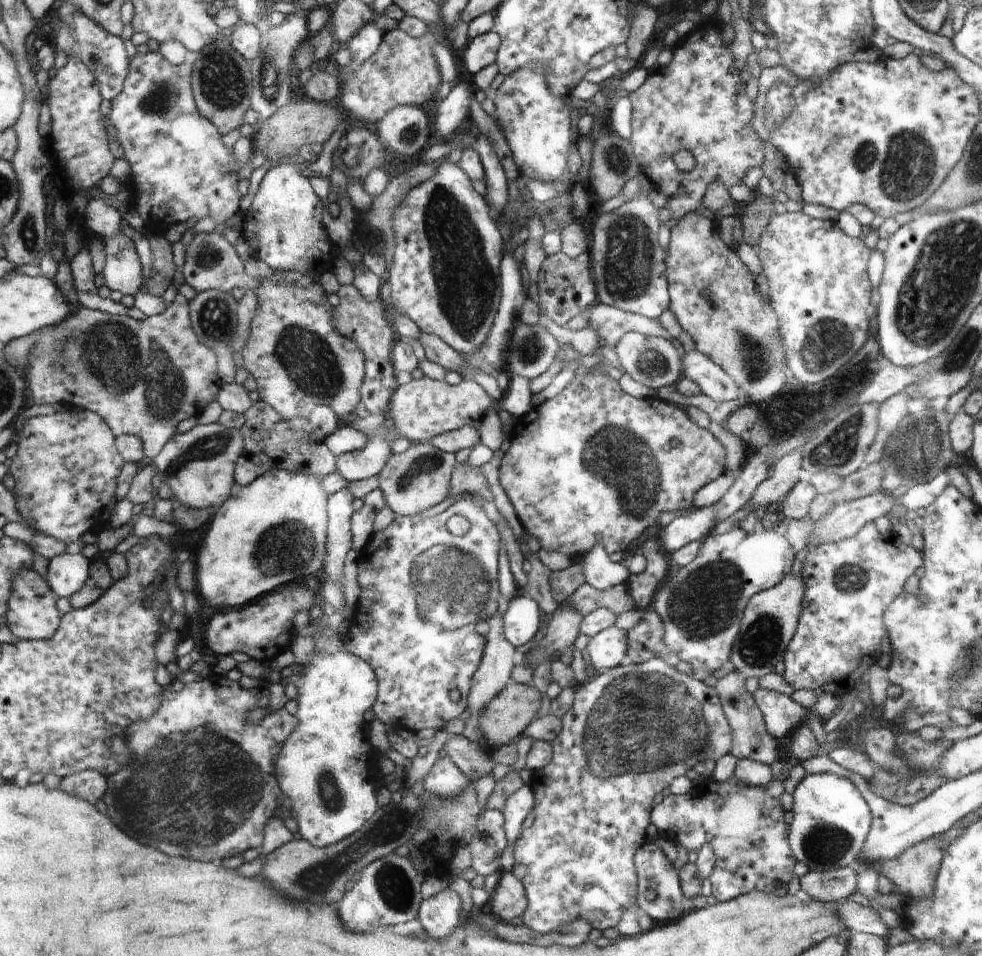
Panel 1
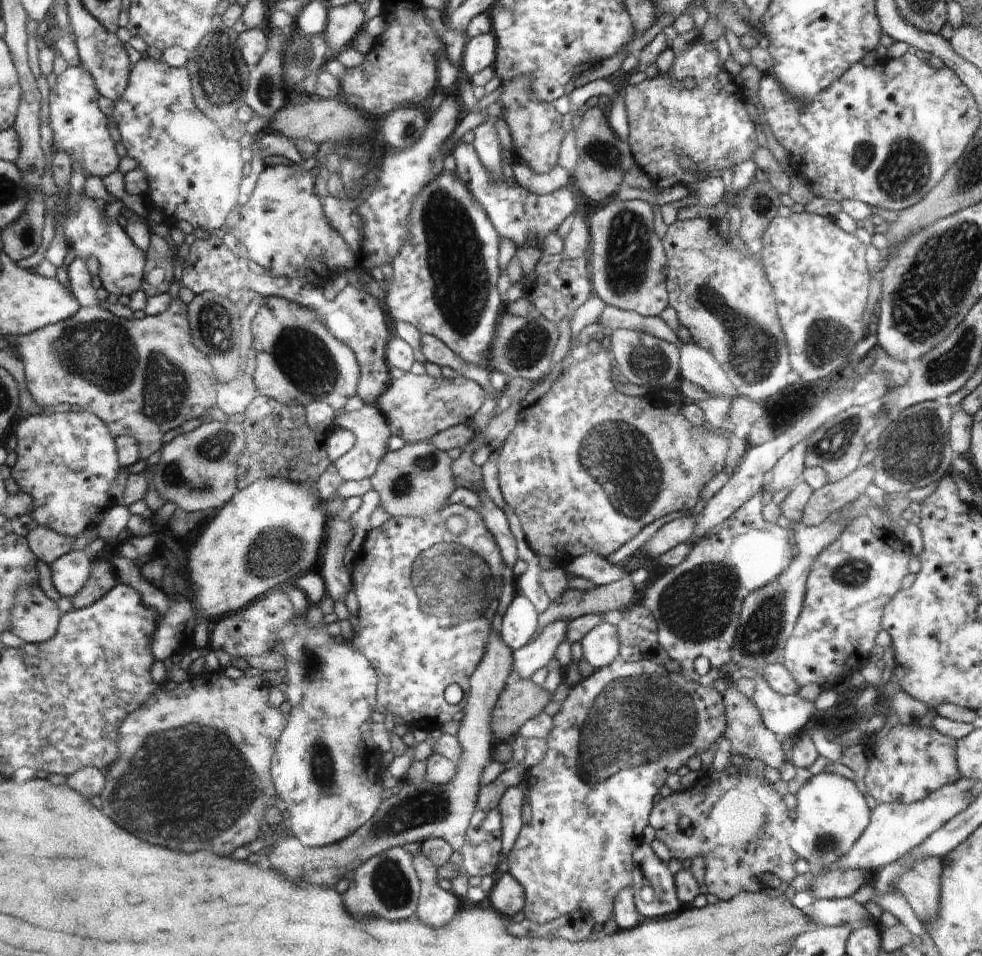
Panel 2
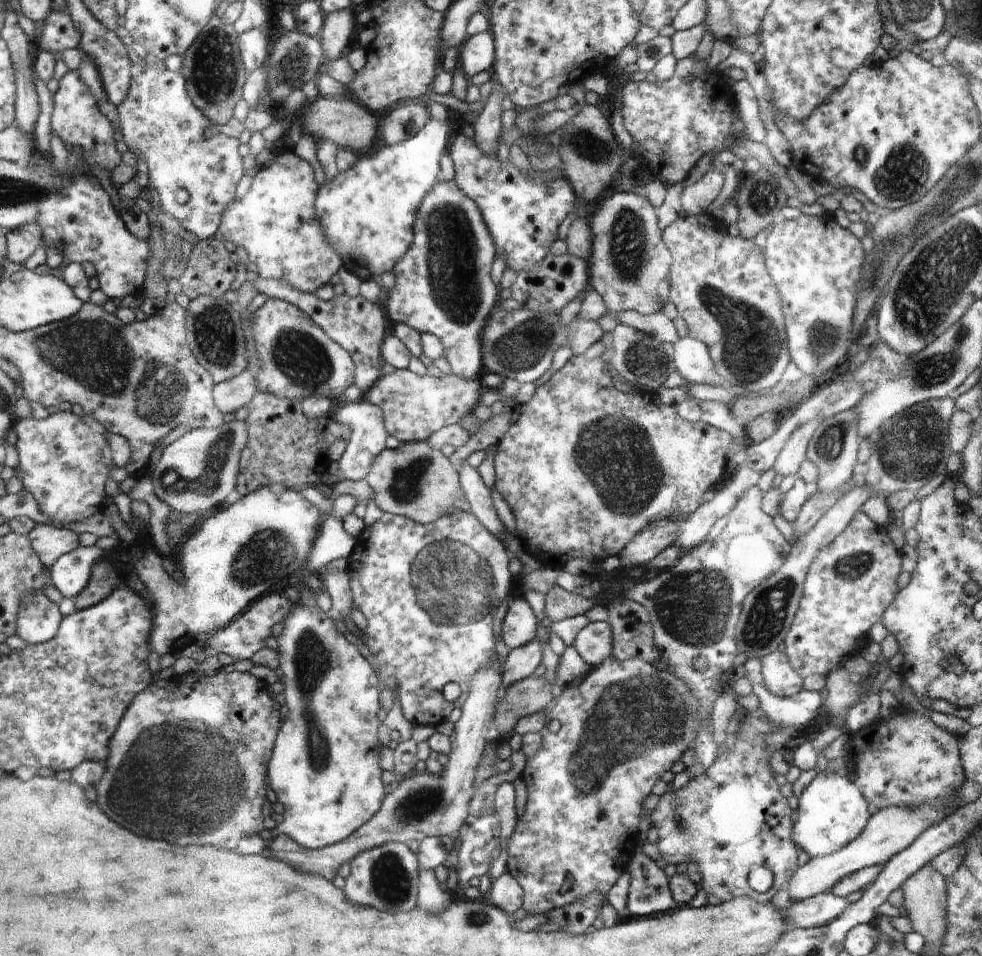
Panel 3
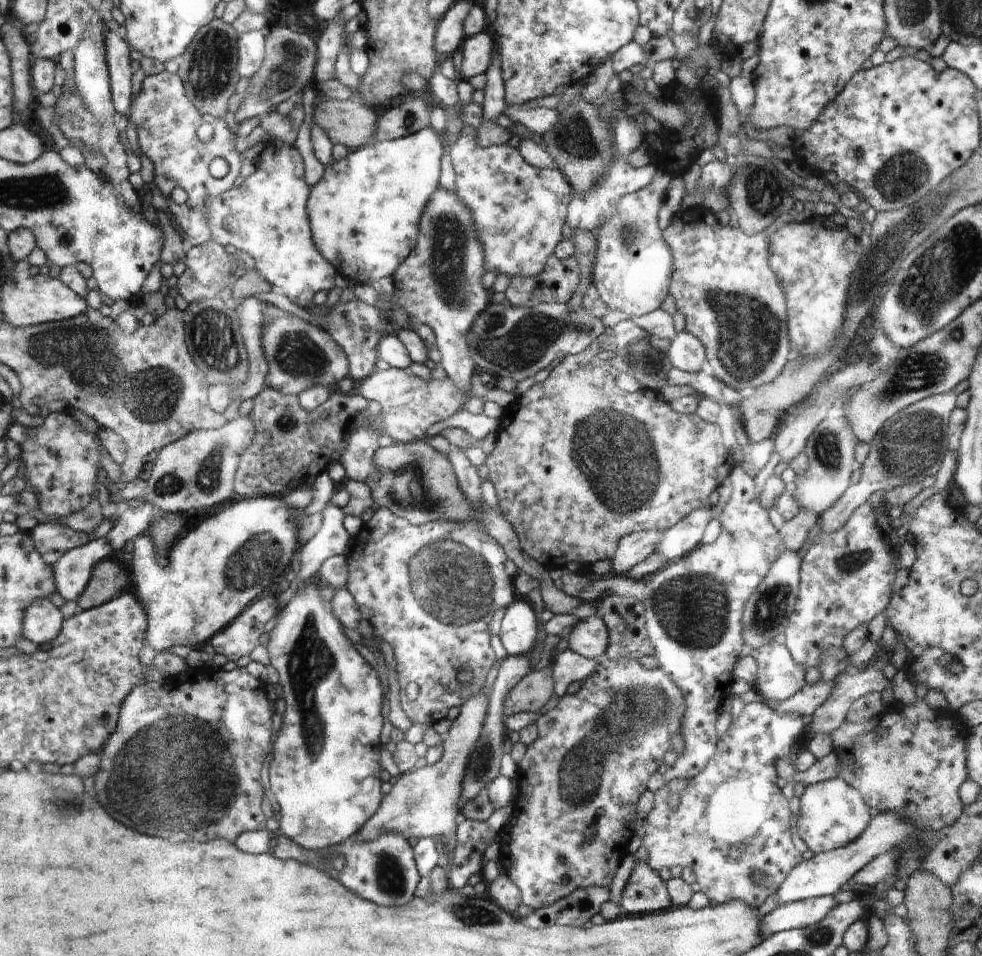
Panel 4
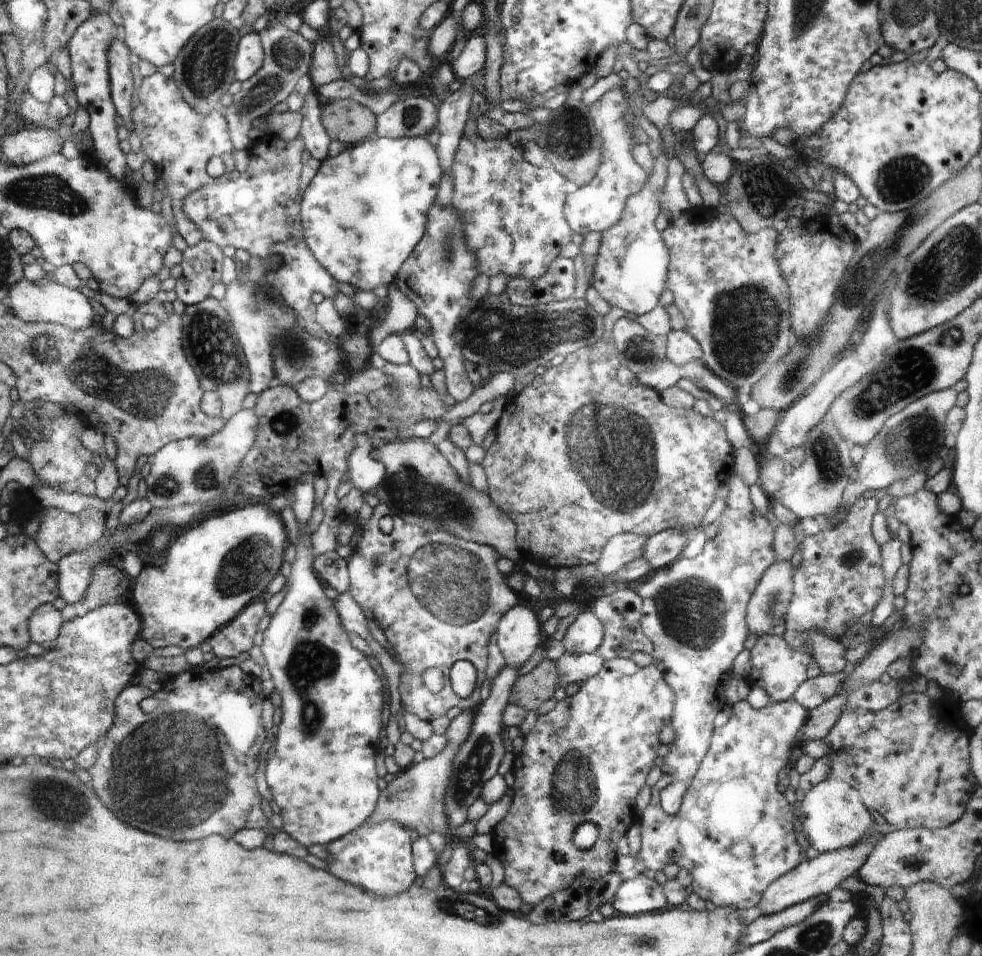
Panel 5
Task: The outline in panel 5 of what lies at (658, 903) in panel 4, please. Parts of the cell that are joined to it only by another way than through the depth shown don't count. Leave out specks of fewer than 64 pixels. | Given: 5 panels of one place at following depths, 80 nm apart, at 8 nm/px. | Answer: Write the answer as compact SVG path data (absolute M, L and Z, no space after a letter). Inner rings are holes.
M644 872L638 873L635 878L622 881L612 897L613 900L611 900L615 914L636 916L646 914L646 912L653 913L669 908L670 904L666 898L665 886L662 886L662 882L657 882L654 876L655 873Z

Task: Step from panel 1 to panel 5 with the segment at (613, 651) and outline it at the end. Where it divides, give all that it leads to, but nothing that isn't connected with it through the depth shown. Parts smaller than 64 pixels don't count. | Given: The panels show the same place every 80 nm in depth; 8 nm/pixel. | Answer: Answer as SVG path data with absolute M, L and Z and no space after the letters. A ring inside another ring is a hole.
M585 609L576 615L576 620L568 627L562 642L568 652L594 653L603 638L602 623L590 609Z

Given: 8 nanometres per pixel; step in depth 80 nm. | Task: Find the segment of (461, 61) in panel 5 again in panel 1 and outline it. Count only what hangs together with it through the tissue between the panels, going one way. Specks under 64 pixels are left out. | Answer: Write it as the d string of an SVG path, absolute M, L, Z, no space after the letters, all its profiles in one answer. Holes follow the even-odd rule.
M494 30L469 41L464 52L464 66L468 72L474 76L482 68L496 62L500 46L501 35Z

